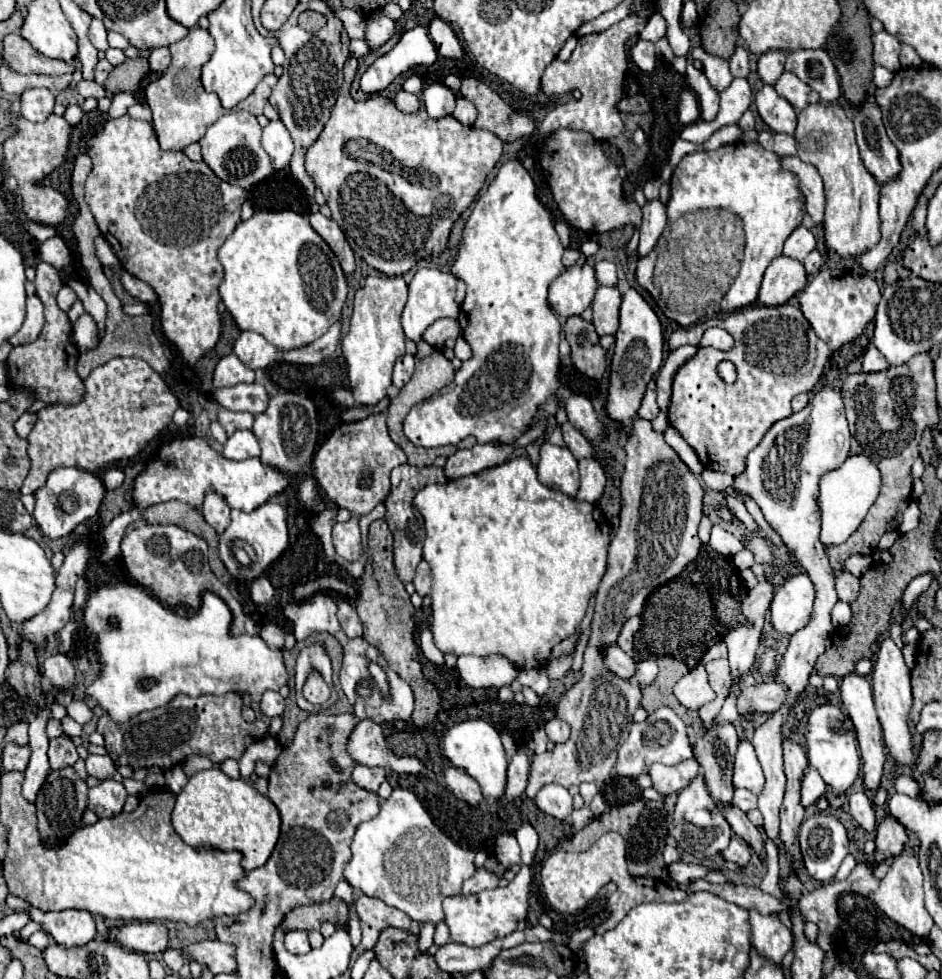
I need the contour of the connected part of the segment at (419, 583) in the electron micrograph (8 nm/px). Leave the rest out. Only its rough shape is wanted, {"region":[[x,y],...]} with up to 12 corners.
{"region":[[422,559],[416,567],[414,587],[420,597],[432,589],[432,571]]}

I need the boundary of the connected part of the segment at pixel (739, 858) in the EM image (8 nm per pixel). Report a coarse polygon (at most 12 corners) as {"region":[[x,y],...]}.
{"region":[[732,837],[722,853],[726,861],[746,865],[752,849],[742,839]]}

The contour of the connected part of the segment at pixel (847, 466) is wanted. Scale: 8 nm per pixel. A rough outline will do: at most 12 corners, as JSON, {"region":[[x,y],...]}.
{"region":[[850,455],[820,481],[822,533],[844,543],[880,491],[880,471]]}

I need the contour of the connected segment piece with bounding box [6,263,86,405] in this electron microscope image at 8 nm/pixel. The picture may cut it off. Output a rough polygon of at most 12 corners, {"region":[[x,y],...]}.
{"region":[[48,263],[36,267],[46,323],[32,345],[12,347],[8,387],[48,405],[76,405],[84,381],[56,305],[62,287]]}

